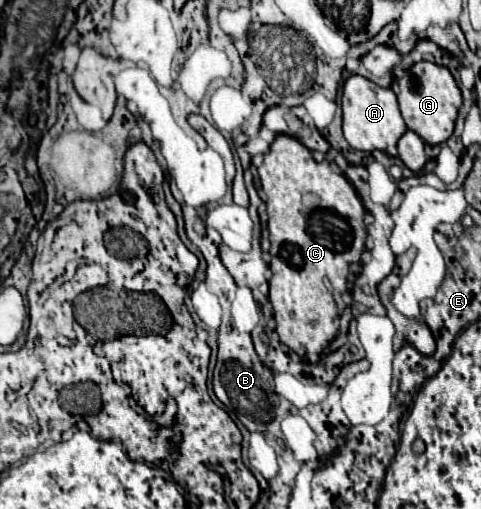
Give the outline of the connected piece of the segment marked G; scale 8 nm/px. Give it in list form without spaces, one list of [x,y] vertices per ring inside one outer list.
[[[421,60],[403,72],[397,80],[399,106],[409,130],[417,132],[427,144],[441,144],[453,134],[455,118],[461,106],[461,90],[447,66]]]

